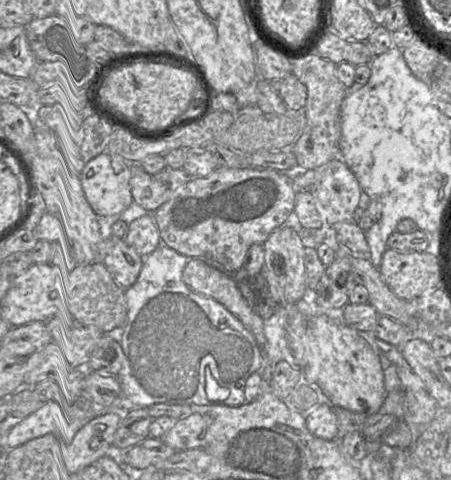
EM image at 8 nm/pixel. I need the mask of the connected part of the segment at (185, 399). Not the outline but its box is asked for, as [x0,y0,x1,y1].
[104,244,263,413]

